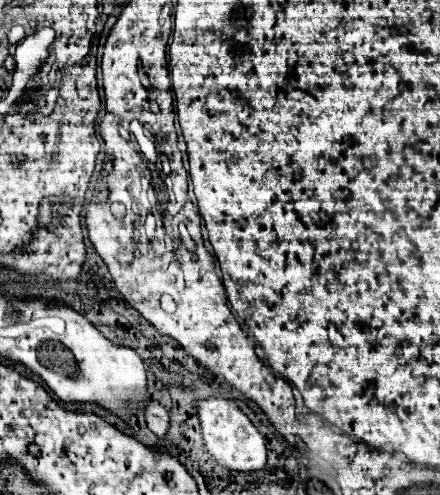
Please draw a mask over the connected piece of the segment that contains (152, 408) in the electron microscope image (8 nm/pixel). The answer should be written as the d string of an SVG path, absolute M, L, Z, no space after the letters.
M148 403L146 423L148 423L150 431L160 439L168 433L168 415L164 415L164 407L158 403Z

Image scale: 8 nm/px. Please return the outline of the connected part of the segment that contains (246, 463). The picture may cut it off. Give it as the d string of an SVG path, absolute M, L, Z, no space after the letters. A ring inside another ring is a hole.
M210 397L198 401L198 415L202 421L202 437L206 453L224 469L232 473L256 473L266 465L266 443L250 419L236 407L232 399Z

